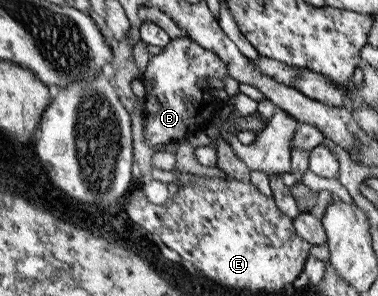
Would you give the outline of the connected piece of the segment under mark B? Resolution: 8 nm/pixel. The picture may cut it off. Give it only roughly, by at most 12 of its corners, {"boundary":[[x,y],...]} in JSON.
{"boundary":[[188,36],[151,56],[144,137],[154,151],[202,137],[230,73]]}

